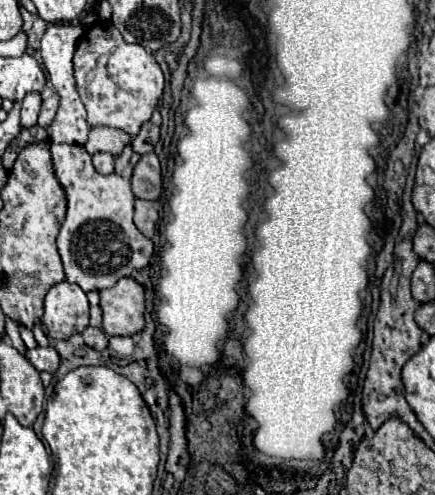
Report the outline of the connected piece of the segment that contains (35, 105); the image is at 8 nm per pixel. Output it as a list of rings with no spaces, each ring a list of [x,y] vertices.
[[[27,94],[21,102],[21,126],[31,128],[37,124],[39,108],[41,108],[41,94]]]

